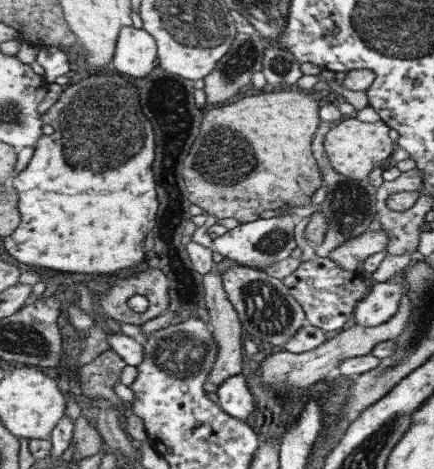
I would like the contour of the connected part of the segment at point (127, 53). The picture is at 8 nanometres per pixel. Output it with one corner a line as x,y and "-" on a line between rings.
122,26
116,36
111,61
118,73
144,77
154,65
156,52
155,41
147,31
134,26

